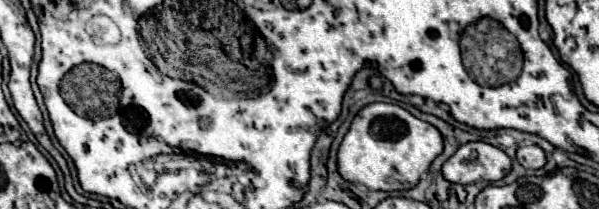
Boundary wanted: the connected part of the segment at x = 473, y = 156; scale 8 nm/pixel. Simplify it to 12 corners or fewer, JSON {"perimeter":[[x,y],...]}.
{"perimeter":[[488,143],[462,145],[444,165],[450,183],[500,181],[510,157]]}

